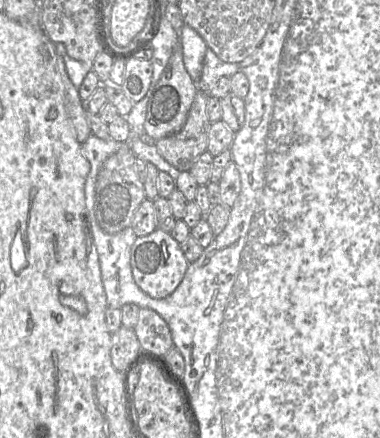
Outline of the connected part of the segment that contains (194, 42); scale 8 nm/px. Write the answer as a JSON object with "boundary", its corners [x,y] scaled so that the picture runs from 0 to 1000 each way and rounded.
{"boundary":[[[484,57],[474,68],[474,100],[487,155],[518,189],[532,169],[547,105],[521,73],[495,57]]]}

